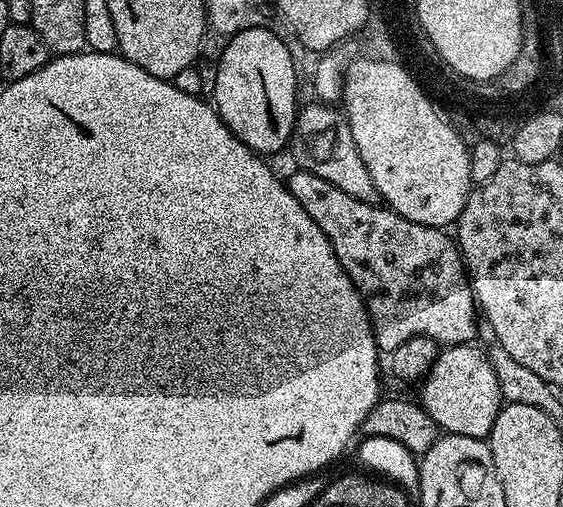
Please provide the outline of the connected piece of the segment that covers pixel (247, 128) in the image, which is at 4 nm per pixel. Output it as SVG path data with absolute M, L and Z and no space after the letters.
M268 26L243 29L237 35L228 36L225 48L221 51L221 60L217 63L217 76L211 79L215 110L231 129L239 141L243 141L252 151L269 157L272 151L286 150L289 136L293 133L293 122L297 120L299 102L297 103L297 75L298 68L293 66L291 53L287 53L287 45L278 37L276 30Z

